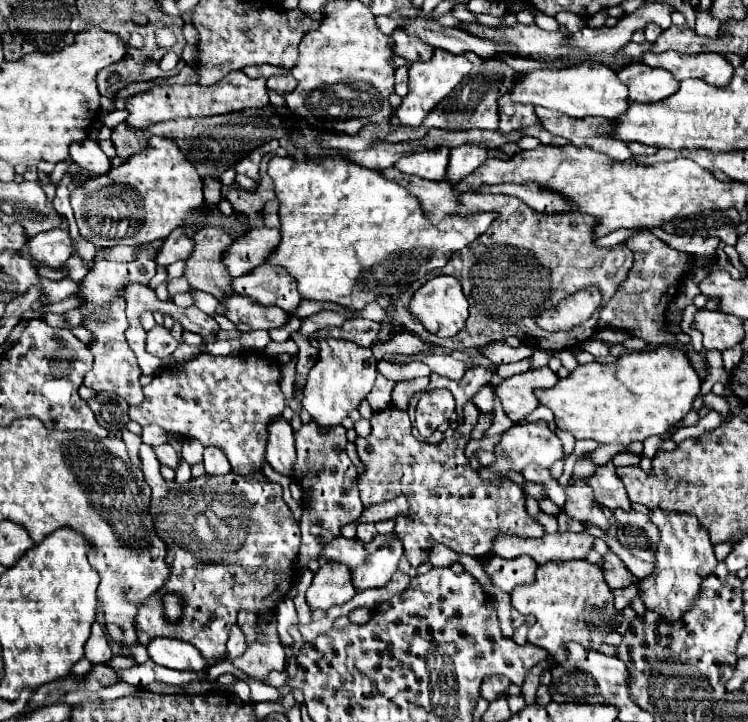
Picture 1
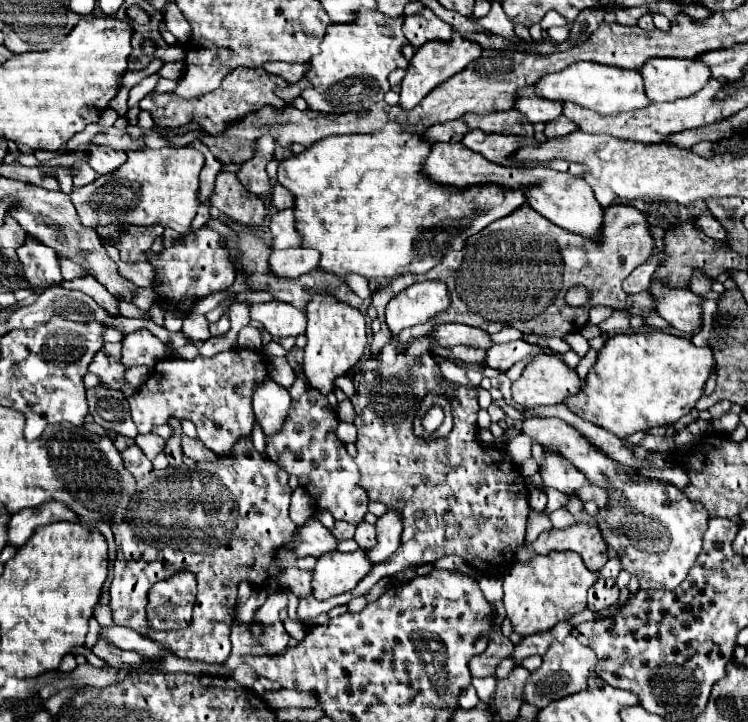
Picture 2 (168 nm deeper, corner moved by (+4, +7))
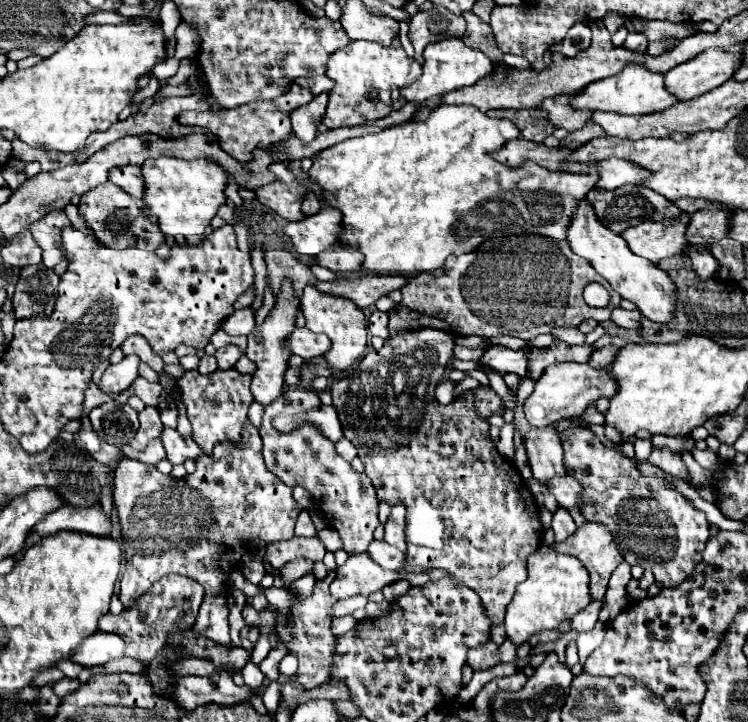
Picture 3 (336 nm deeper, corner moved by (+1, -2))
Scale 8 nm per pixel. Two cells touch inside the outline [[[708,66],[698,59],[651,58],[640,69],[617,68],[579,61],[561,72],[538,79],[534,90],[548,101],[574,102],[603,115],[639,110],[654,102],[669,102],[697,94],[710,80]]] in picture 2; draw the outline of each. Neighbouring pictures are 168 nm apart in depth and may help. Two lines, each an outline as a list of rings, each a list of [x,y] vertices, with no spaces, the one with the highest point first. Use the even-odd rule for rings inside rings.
[[[651,58],[640,72],[650,103],[693,96],[711,77],[708,66],[698,59]]]
[[[579,61],[561,72],[546,74],[535,83],[534,90],[548,101],[574,102],[603,115],[616,115],[650,106],[640,69],[617,68],[596,62]]]

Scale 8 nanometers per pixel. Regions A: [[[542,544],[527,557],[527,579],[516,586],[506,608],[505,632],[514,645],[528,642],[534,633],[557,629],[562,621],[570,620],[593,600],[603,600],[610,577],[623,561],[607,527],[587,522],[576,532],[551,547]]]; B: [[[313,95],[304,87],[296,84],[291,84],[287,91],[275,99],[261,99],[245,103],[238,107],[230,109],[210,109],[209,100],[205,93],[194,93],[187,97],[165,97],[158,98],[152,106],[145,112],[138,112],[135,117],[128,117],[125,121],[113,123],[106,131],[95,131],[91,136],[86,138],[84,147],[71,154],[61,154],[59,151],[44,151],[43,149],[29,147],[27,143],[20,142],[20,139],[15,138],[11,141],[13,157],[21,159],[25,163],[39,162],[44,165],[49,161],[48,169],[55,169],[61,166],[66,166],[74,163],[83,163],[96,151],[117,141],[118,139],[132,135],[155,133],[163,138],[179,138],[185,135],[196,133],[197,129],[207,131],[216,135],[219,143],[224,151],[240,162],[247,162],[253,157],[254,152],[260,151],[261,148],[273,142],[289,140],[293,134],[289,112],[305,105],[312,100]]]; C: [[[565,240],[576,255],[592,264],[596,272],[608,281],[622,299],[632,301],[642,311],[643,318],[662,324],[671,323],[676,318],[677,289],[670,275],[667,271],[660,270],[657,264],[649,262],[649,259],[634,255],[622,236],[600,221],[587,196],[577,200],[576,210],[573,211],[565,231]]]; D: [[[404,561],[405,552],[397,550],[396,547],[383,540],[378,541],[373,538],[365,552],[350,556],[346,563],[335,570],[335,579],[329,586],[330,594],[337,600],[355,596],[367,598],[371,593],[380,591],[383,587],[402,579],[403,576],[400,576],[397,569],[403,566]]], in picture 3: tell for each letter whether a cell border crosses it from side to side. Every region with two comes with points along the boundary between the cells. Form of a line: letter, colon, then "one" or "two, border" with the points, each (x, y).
A: two, border (550, 548), (557, 553), (569, 554), (575, 557), (587, 570), (589, 594), (593, 599)
B: two, border (209, 108), (200, 111), (192, 109), (183, 110), (175, 118), (182, 125), (196, 127)
C: one
D: two, border (365, 551), (370, 558), (382, 567), (396, 570)

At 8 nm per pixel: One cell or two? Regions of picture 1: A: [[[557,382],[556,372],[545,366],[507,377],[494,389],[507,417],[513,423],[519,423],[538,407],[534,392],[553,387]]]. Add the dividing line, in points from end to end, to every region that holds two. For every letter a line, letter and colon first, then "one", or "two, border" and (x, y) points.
A: one

